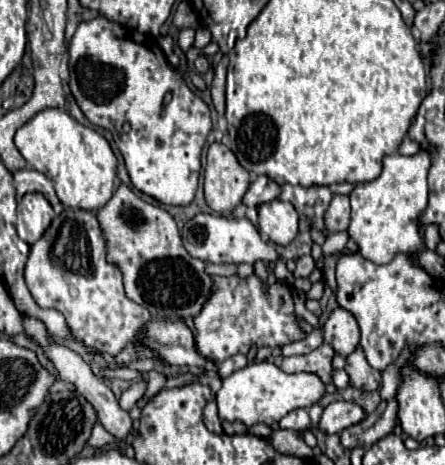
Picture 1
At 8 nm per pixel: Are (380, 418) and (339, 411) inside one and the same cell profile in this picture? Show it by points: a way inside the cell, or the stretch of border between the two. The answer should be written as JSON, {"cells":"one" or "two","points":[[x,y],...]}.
{"cells":"two","points":[[339,435],[339,433],[342,432],[342,430],[350,428],[350,426],[355,426],[356,424],[362,422],[362,420],[365,420],[367,415]]}

